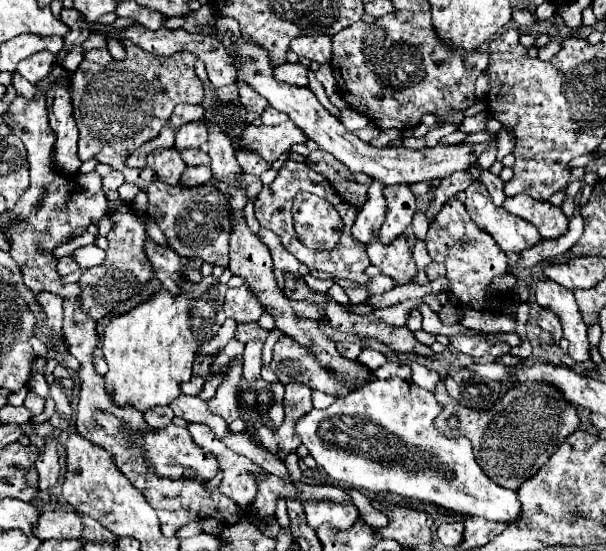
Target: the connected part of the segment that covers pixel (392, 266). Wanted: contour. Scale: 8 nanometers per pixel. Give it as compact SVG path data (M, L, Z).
M376 234L376 240L368 244L368 256L374 266L382 268L382 274L396 278L398 284L412 282L416 274L416 264L412 260L412 250L406 234L392 244L380 244L380 236Z

